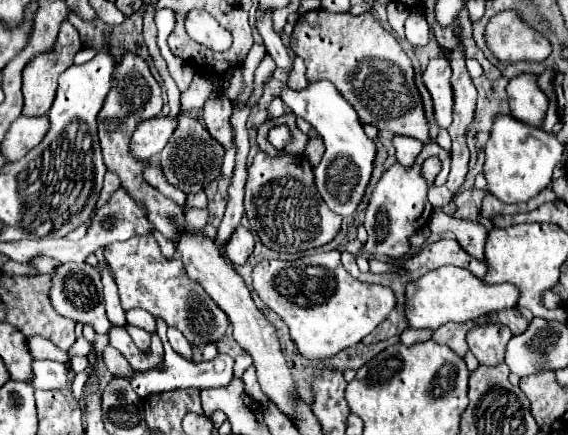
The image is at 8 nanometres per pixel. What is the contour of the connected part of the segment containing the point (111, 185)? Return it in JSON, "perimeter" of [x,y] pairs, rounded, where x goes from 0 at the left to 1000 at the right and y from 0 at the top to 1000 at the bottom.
{"perimeter":[[[185,398],[185,411],[181,411],[181,434],[178,434],[178,448],[174,448],[174,462],[171,462],[171,476],[164,485],[164,494],[192,462],[192,453],[210,434],[210,416],[199,398]]]}

